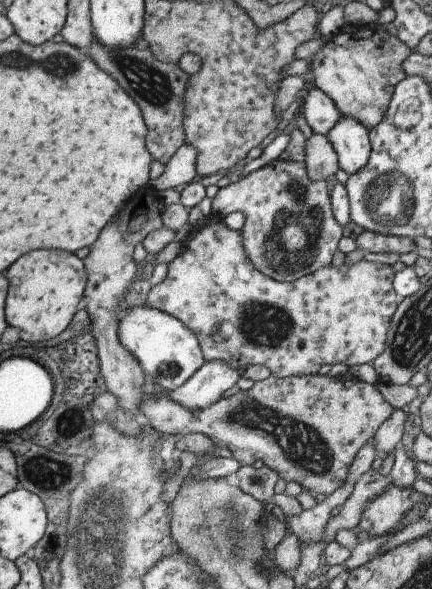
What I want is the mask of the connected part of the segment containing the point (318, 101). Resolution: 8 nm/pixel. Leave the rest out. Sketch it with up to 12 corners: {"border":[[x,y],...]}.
{"border":[[317,86],[302,107],[313,134],[325,136],[341,117],[335,102]]}

